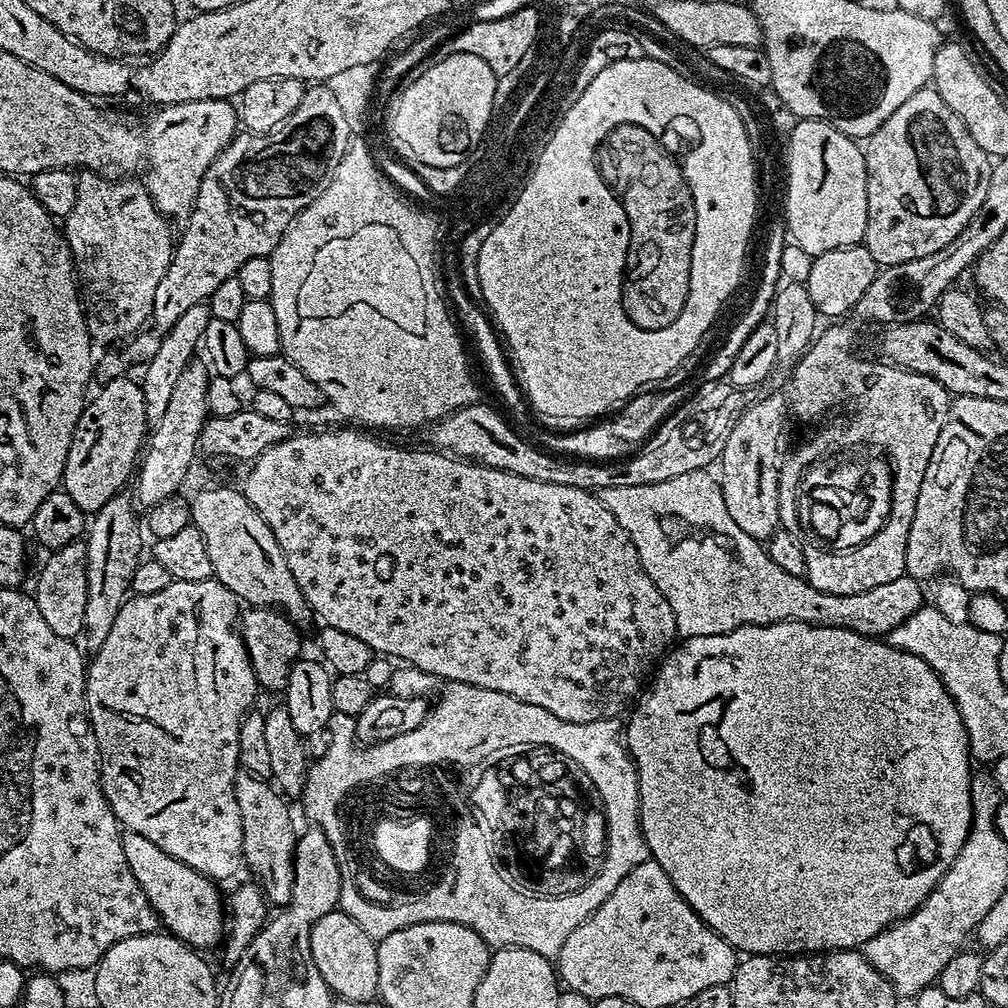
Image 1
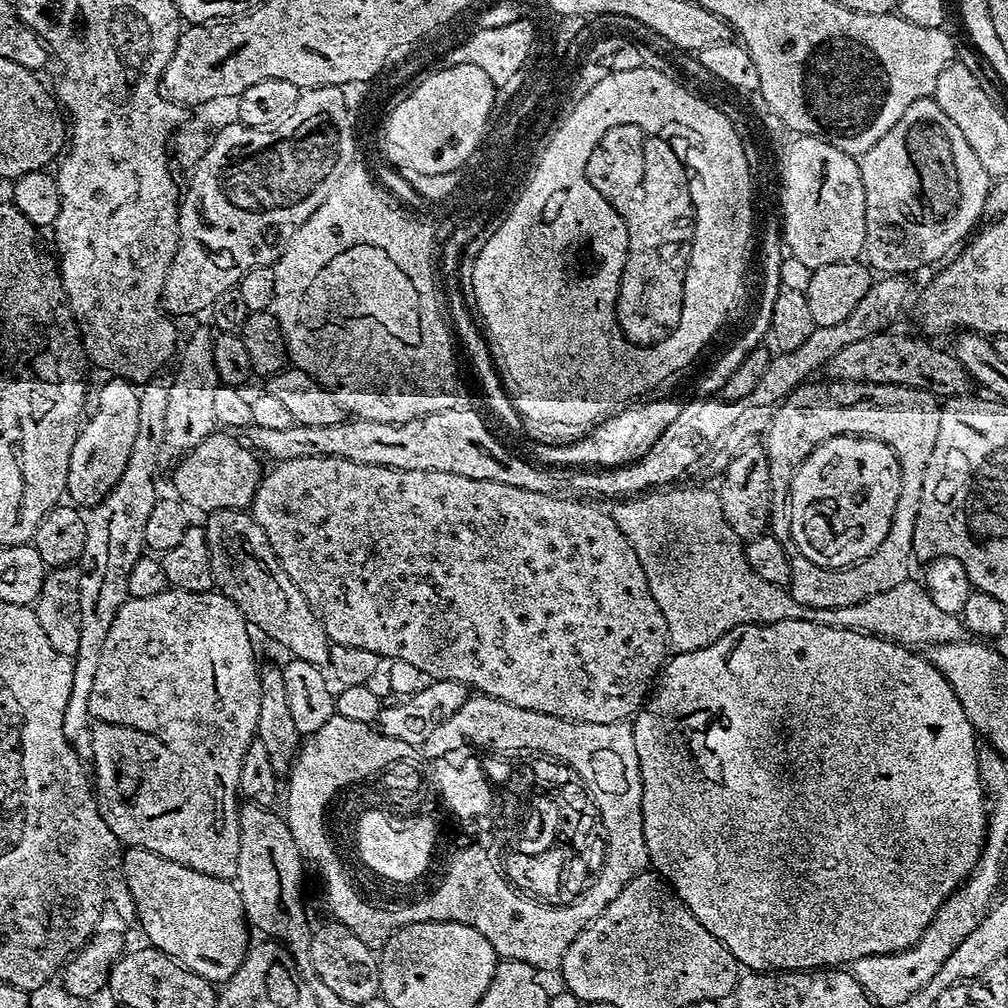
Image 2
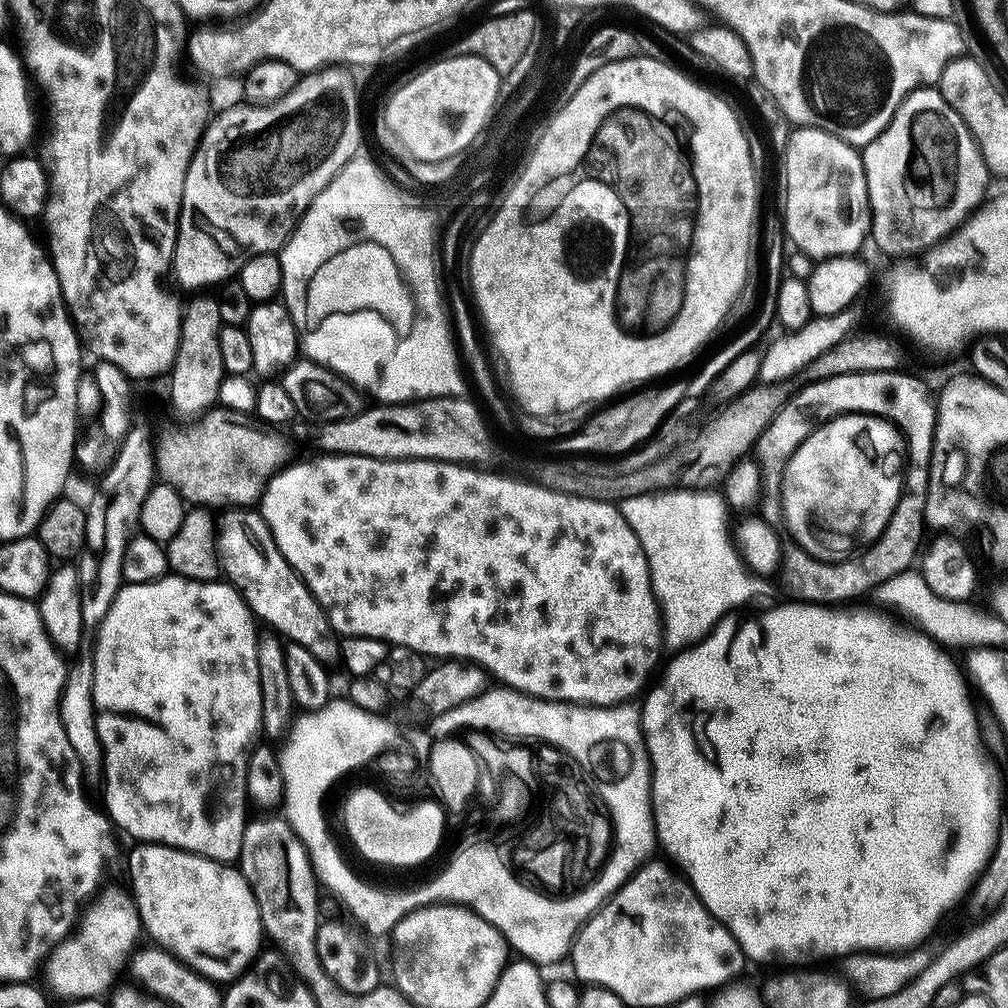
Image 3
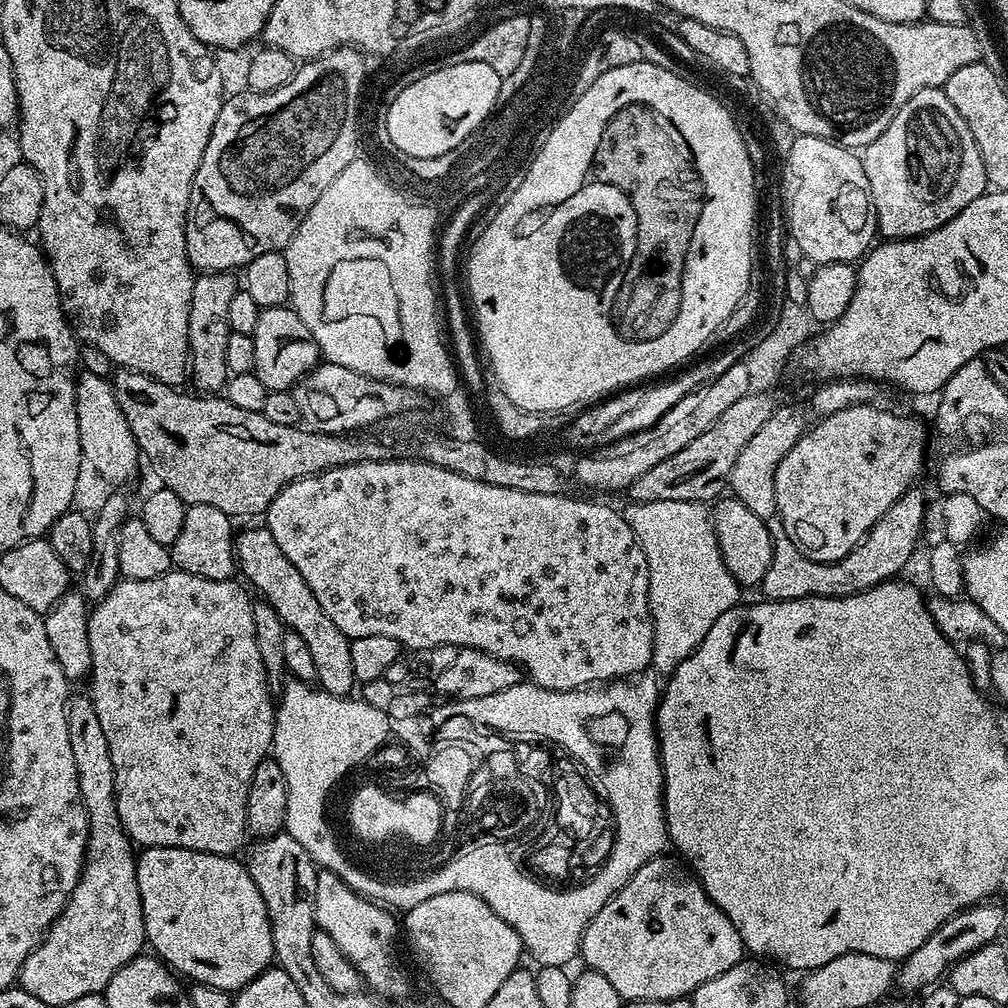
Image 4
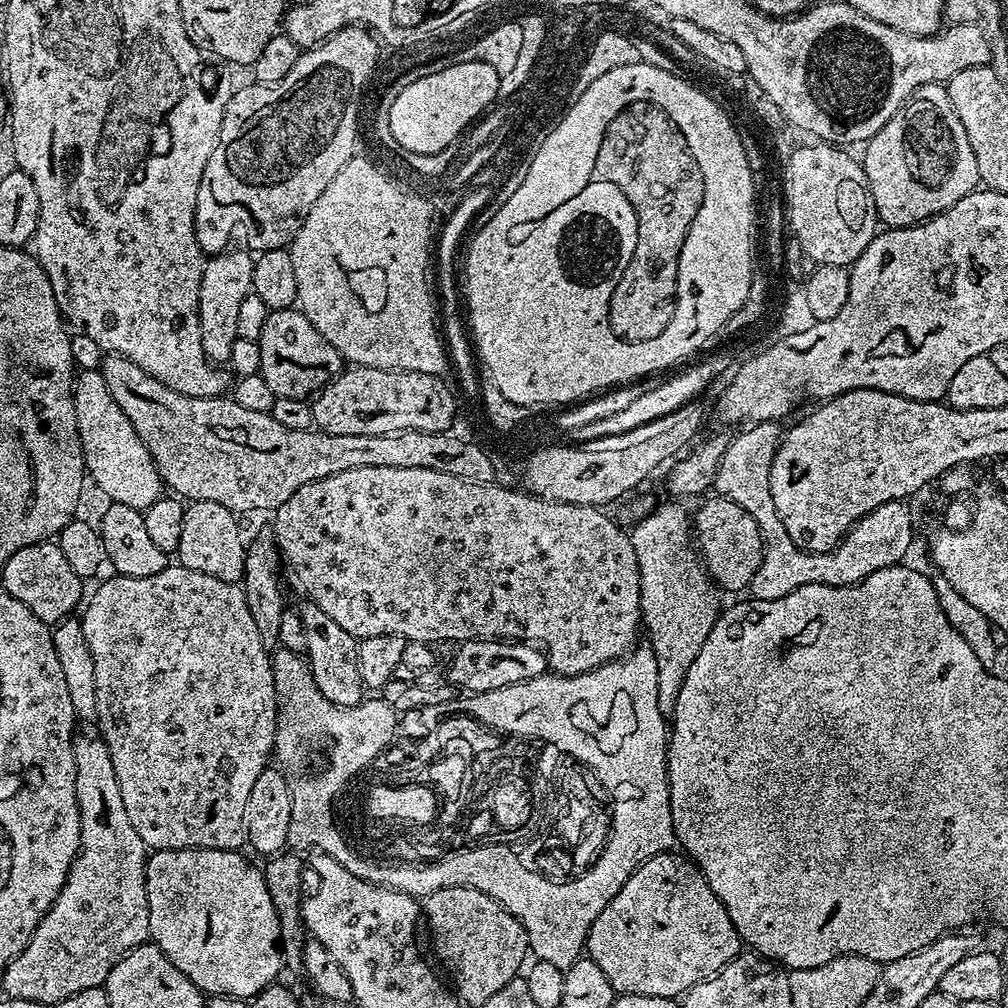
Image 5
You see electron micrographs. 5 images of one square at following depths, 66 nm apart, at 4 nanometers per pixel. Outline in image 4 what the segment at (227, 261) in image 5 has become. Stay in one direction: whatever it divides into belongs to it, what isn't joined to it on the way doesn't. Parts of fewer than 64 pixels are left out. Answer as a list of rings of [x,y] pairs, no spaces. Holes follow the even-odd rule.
[[[231,271],[200,274],[196,276],[190,298],[188,319],[188,359],[190,380],[204,394],[216,394],[225,387],[230,373],[226,366],[226,342],[233,332],[230,326],[230,302],[238,291],[238,280]]]

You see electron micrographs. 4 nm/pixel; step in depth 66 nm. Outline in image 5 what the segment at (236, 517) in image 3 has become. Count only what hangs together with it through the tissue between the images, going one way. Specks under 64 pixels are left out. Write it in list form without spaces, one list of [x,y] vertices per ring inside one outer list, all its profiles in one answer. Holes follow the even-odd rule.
[[[304,602],[304,605],[299,605],[298,611],[304,619],[304,633],[308,647],[306,659],[318,689],[322,690],[322,694],[330,702],[336,703],[340,708],[359,704],[365,699],[366,689],[358,674],[357,637],[346,634],[346,630],[342,630],[342,626],[338,626],[338,622],[334,622],[334,618],[330,618],[330,614],[326,614],[317,604]]]

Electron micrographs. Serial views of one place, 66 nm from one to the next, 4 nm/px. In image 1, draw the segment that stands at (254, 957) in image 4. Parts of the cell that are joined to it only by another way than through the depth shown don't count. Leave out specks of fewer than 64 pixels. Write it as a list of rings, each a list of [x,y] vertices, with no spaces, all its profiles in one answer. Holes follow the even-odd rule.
[[[125,831],[120,841],[122,854],[126,854],[126,862],[130,862],[130,870],[134,870],[134,878],[138,878],[161,925],[183,944],[197,950],[212,948],[216,943],[217,947],[226,932],[226,904],[225,901],[224,904],[220,901],[217,881],[178,862],[170,854],[154,846],[150,838],[142,838],[142,834]]]

